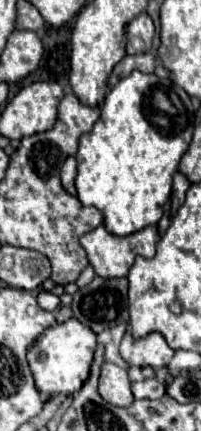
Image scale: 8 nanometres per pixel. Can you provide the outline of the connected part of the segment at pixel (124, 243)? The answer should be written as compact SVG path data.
M100 224L96 230L92 232L86 232L80 242L88 254L88 260L90 264L94 266L94 272L102 278L122 278L122 276L128 276L128 270L130 266L134 264L134 258L136 256L146 256L146 258L152 258L154 252L156 252L156 242L160 240L160 234L158 234L158 226L146 226L134 234L128 234L128 236L116 236L116 234L110 234L106 230L104 224Z

